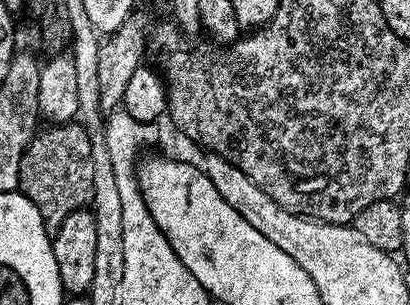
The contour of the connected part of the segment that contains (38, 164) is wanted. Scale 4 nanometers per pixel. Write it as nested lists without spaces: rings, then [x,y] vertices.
[[[79,123],[51,124],[48,129],[35,132],[20,159],[18,189],[40,211],[46,232],[53,235],[72,215],[72,211],[87,208],[93,199],[92,144]]]

